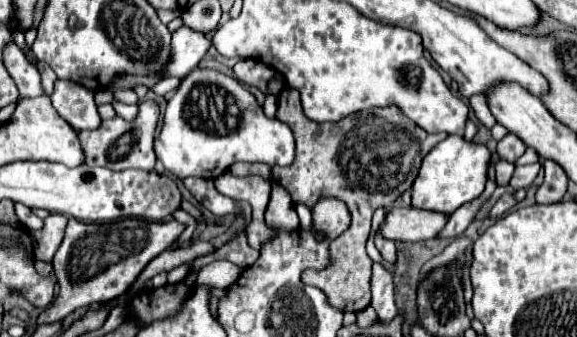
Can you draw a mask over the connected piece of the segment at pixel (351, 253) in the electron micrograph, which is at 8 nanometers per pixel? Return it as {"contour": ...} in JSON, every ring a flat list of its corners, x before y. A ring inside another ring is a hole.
{"contour":[[289,86,279,92,277,104,277,118,291,128,297,150,291,166,271,168,271,178,291,194,295,204,301,202,307,208,313,208,321,196,333,196,341,198,353,216,349,230,329,247,329,268,305,270,303,282,319,288,327,296,329,306,343,312,361,312,371,302,369,280,373,260,365,252,365,242,371,232,373,212,379,206,389,208,405,190,411,188,421,160,447,134,425,134,425,130,413,124,397,106,371,108,351,114,341,122,317,124,303,114,299,92]]}

